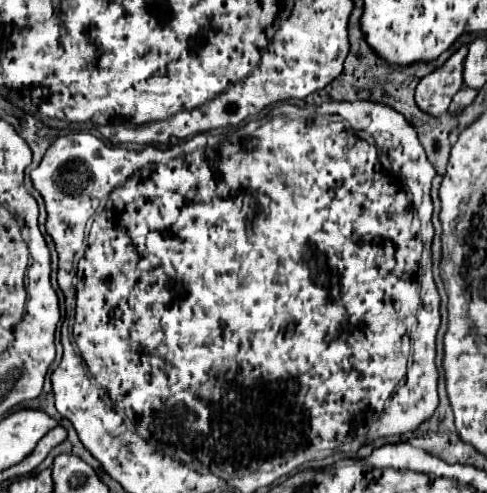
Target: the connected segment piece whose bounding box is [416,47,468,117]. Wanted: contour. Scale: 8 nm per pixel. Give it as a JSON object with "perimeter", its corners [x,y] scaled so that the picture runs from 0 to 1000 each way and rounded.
{"perimeter":[[[945,95],[903,140],[867,156],[854,176],[854,213],[887,233],[903,237],[920,225],[920,213],[936,185],[949,176],[949,120],[961,95]]]}

